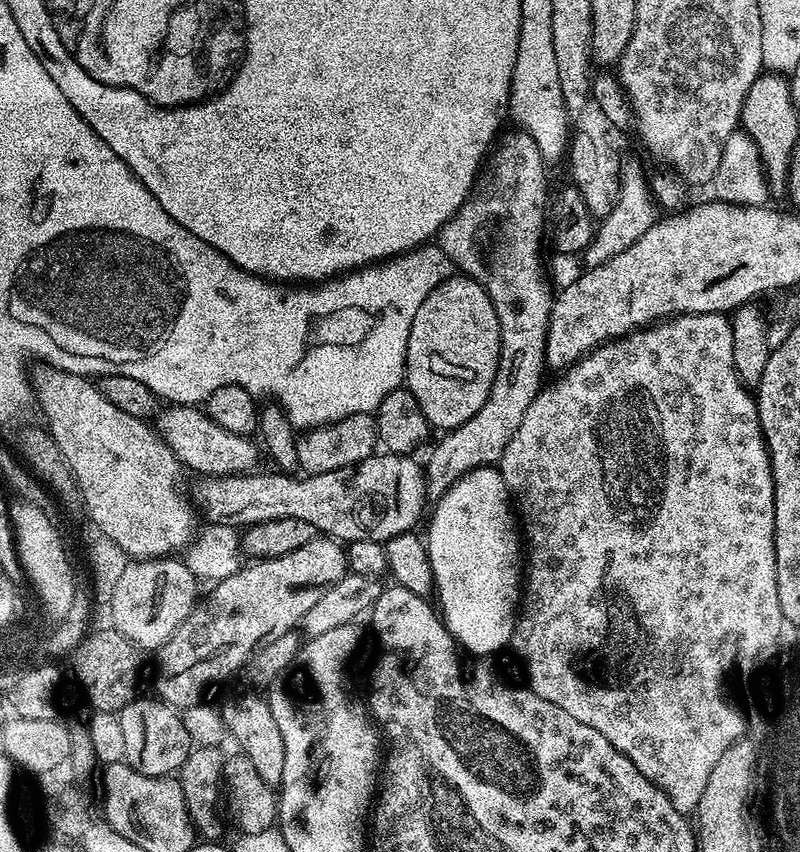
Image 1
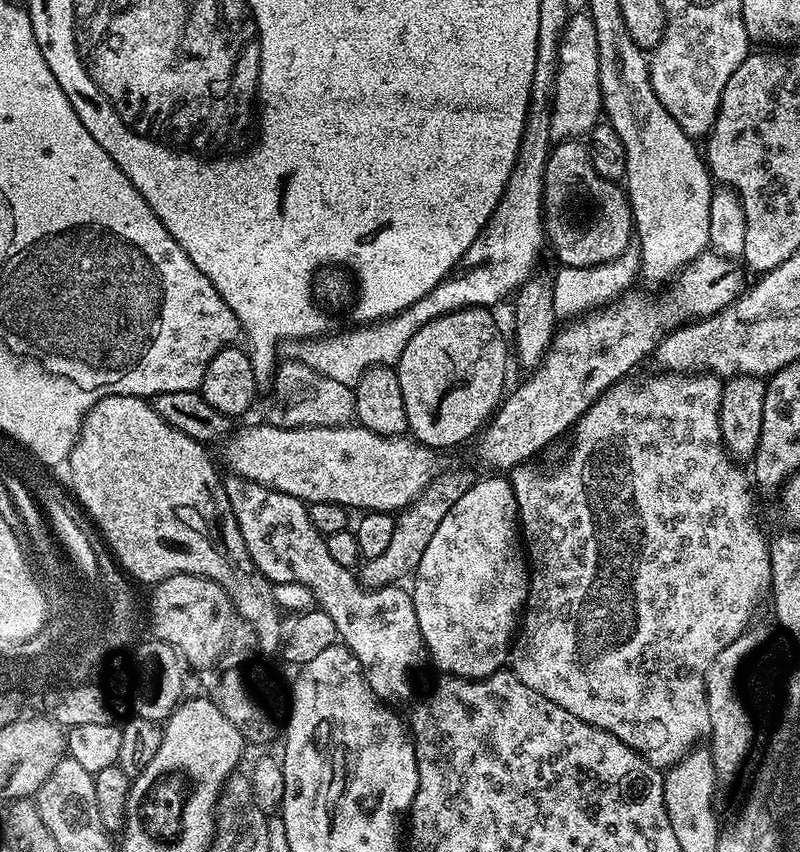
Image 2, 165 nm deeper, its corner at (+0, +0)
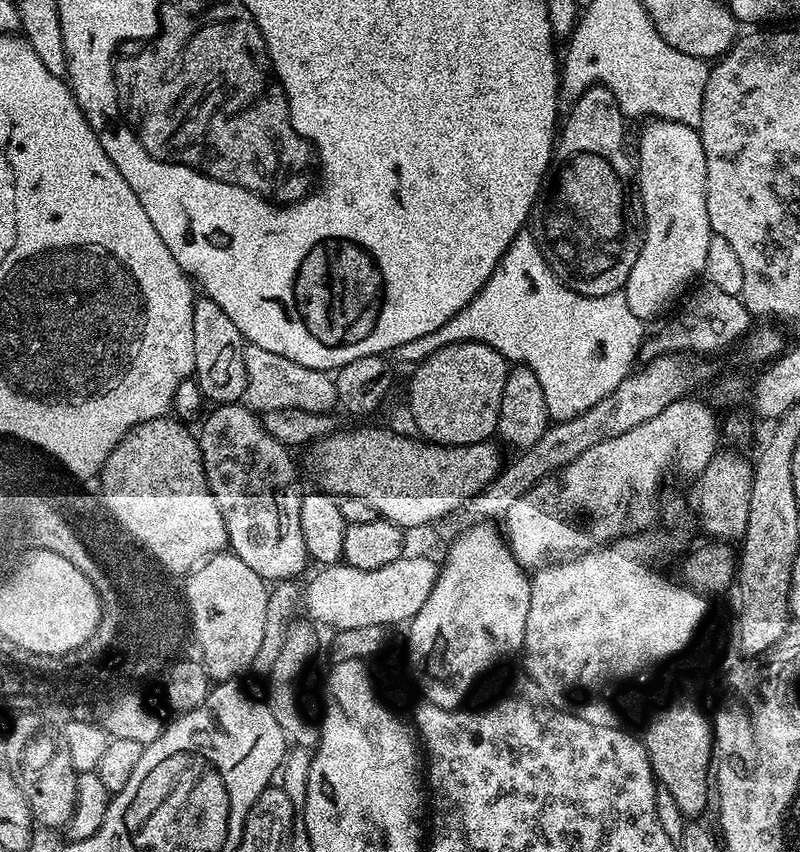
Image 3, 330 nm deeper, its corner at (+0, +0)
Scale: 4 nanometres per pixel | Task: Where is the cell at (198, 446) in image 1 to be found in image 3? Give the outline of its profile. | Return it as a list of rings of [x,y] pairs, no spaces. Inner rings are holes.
[[[348,428],[331,432],[324,440],[317,440],[307,449],[308,468],[316,475],[321,489],[337,498],[353,496],[374,506],[377,517],[397,524],[399,528],[411,530],[423,524],[435,525],[453,514],[459,513],[468,500],[486,490],[495,478],[501,474],[500,452],[495,443],[457,444],[441,446],[423,439],[411,440],[408,436],[399,436],[388,428]]]

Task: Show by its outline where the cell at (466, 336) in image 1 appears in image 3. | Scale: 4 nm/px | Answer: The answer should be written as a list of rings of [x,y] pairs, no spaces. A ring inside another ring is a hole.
[[[478,342],[448,344],[415,365],[416,373],[408,384],[408,408],[425,441],[441,446],[482,444],[497,435],[502,410],[502,390],[506,390],[509,361],[498,350]]]

